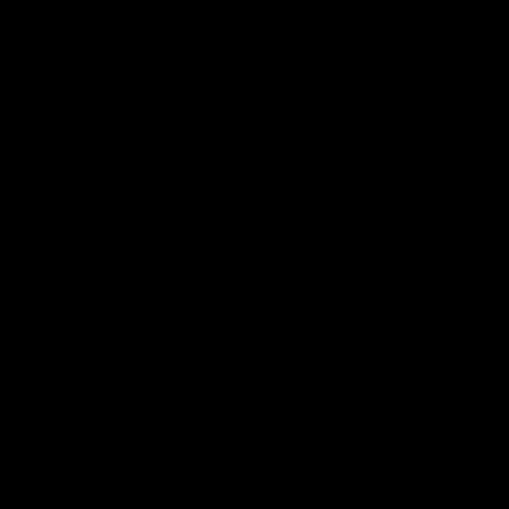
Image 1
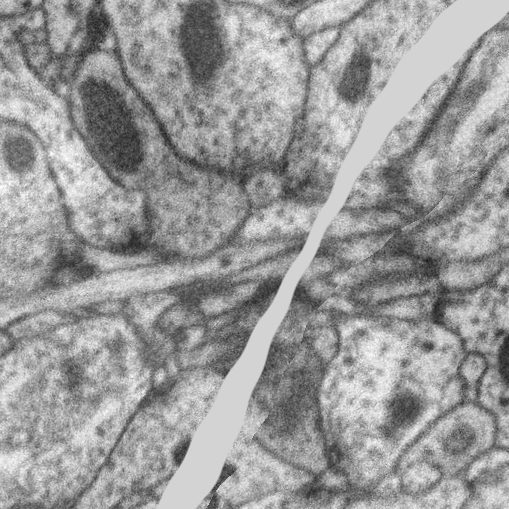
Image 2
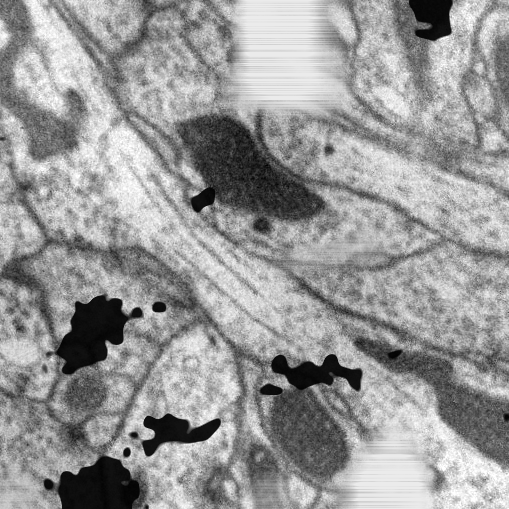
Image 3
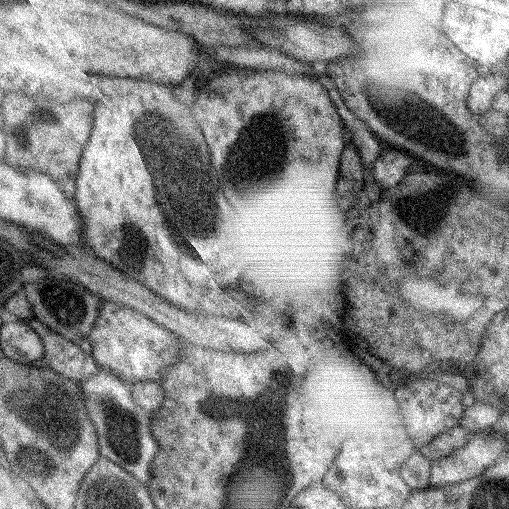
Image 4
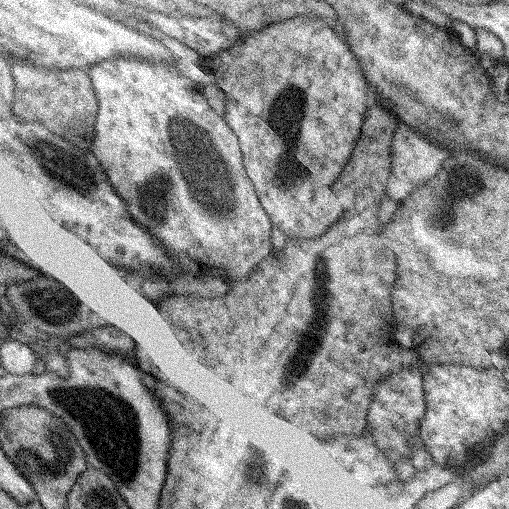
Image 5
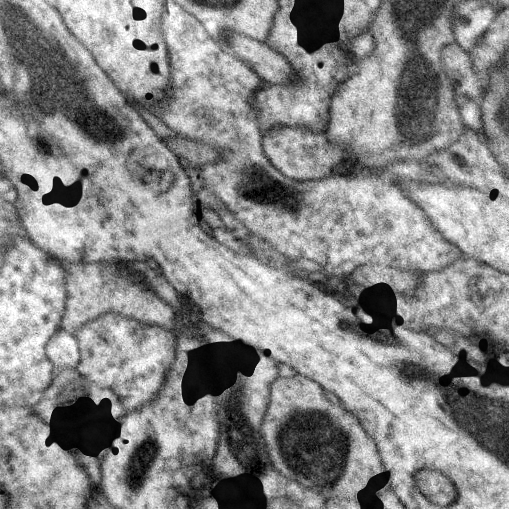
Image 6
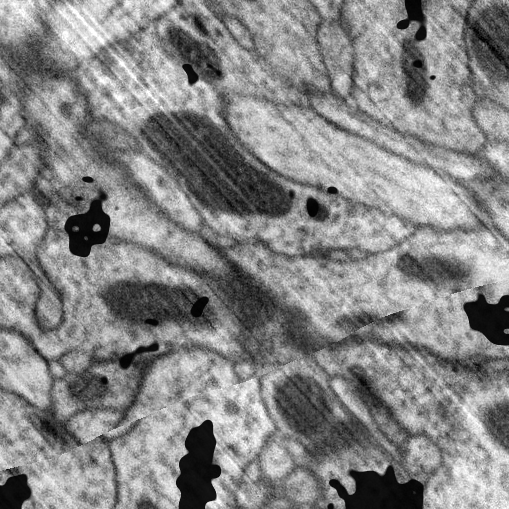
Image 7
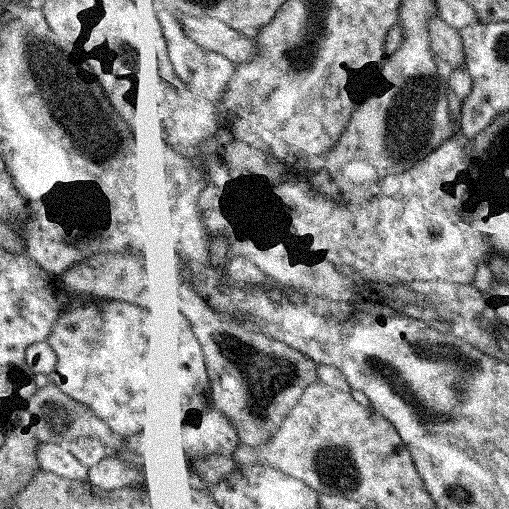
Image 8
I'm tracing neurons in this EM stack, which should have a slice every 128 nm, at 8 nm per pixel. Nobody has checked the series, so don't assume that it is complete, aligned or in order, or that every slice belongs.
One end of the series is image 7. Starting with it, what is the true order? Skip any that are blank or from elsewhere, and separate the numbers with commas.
7, 3, 6, 8, 2, 5, 4

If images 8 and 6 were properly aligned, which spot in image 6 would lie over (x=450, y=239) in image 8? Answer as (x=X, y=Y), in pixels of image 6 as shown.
(x=426, y=237)

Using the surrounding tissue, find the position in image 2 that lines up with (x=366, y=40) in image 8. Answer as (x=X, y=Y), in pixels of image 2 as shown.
(x=142, y=20)

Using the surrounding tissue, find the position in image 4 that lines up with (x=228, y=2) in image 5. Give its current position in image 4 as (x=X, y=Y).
(x=218, y=7)

